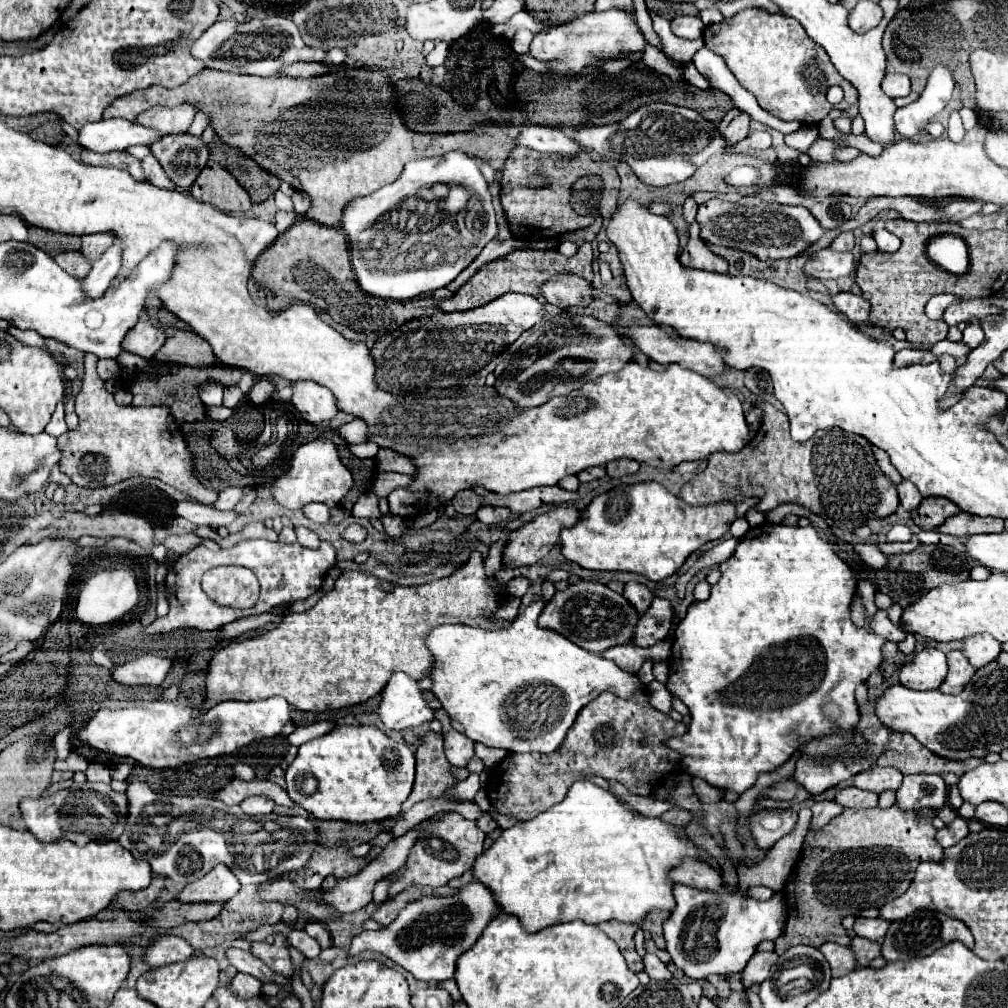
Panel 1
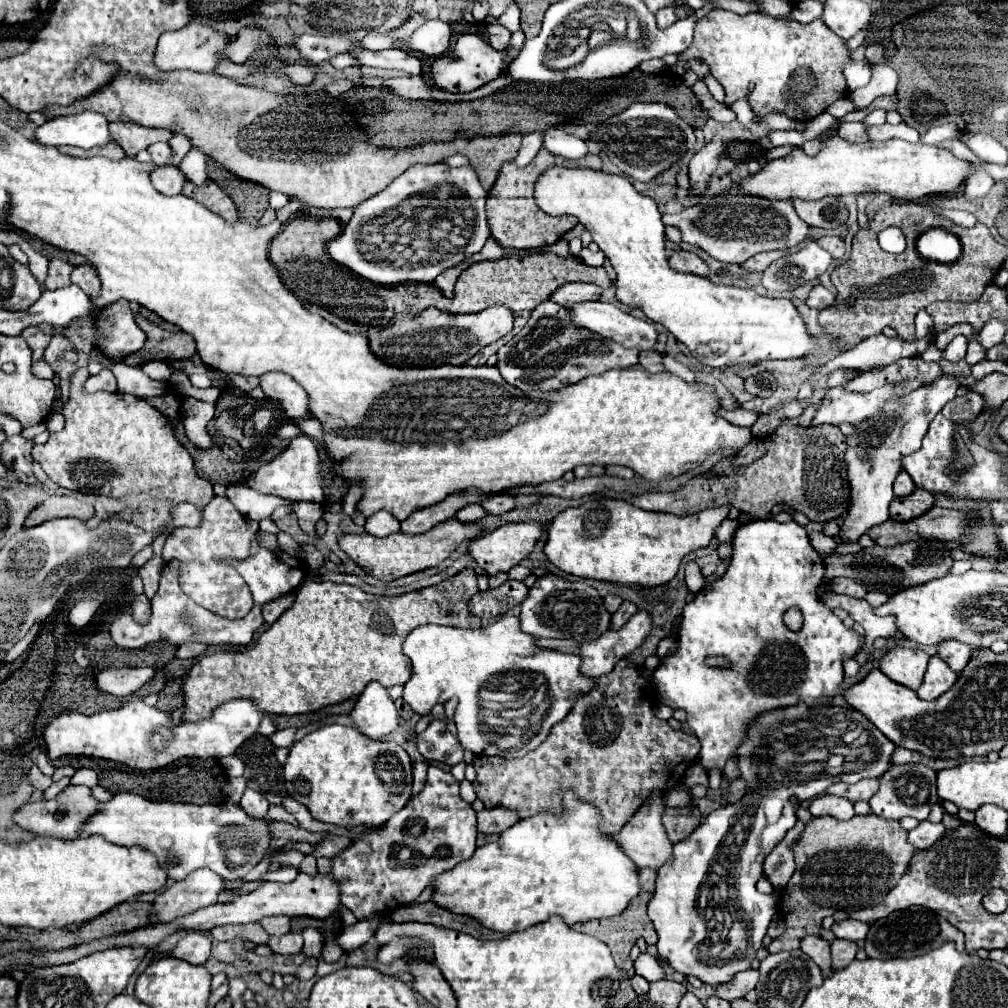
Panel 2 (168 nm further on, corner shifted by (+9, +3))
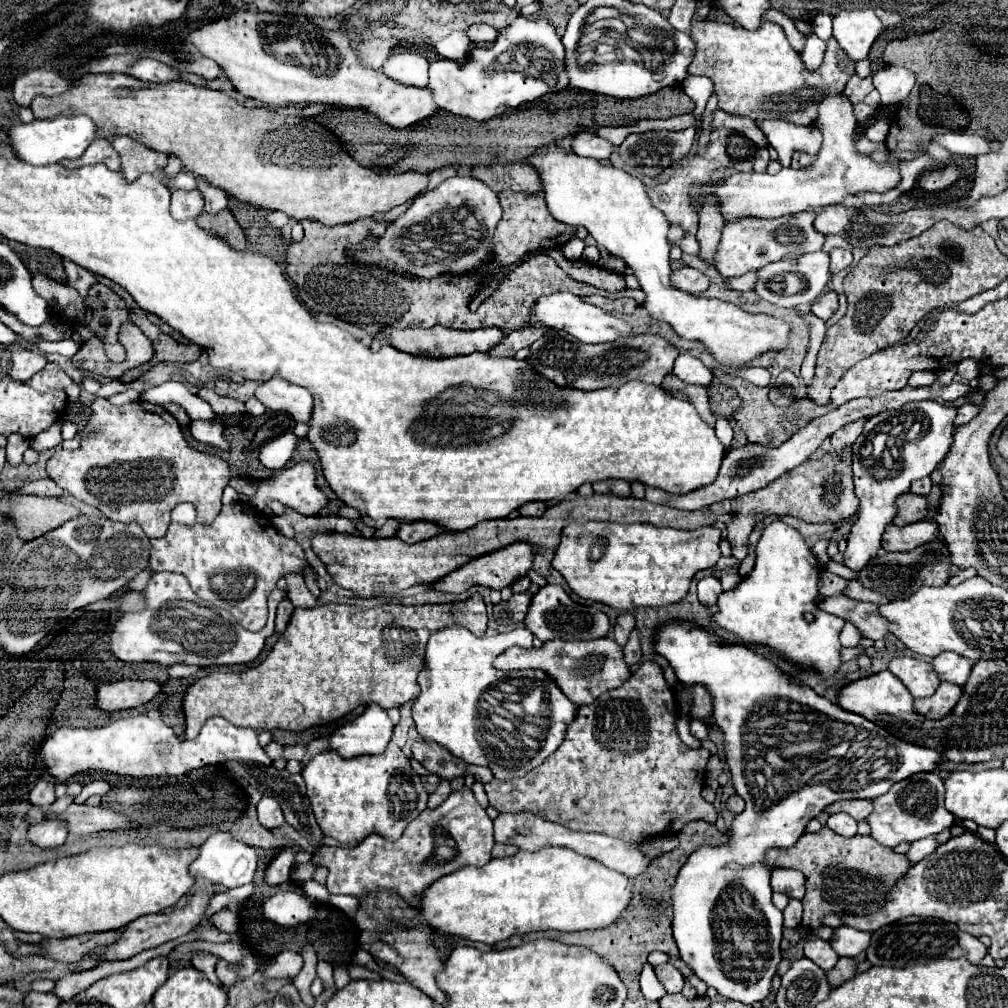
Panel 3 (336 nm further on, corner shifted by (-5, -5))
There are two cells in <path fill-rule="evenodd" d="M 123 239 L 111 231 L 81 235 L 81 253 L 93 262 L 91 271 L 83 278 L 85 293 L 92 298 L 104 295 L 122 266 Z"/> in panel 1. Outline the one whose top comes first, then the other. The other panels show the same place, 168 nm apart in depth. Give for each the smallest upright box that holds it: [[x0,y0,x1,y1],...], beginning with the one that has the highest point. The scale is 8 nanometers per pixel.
[[81,231,117,262],[83,238,123,298]]

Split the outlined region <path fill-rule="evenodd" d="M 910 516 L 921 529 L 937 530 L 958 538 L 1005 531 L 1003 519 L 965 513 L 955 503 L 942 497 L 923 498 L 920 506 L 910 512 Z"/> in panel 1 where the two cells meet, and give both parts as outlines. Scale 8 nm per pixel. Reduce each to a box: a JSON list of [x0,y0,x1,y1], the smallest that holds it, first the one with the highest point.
[[910,497,961,531],[937,510,1005,537]]

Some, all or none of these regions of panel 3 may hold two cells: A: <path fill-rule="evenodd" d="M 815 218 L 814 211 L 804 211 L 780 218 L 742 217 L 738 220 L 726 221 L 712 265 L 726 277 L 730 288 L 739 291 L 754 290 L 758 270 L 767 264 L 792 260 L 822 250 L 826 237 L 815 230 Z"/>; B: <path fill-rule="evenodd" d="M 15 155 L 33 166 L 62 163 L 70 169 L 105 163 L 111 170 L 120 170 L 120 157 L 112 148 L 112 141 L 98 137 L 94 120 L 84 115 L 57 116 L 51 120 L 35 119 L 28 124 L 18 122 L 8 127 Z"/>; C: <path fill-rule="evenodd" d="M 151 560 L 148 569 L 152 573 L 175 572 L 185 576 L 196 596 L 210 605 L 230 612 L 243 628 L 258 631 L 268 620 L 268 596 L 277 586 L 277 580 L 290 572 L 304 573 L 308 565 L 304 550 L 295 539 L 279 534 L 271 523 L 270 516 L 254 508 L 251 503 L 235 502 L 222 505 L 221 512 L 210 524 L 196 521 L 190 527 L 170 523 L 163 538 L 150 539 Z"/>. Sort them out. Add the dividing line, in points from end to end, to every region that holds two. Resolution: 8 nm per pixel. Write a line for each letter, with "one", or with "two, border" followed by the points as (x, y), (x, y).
A: two, border (757, 271), (751, 270), (741, 275), (734, 275), (728, 281)
B: two, border (97, 136), (81, 155), (74, 158), (66, 158), (62, 162)
C: one

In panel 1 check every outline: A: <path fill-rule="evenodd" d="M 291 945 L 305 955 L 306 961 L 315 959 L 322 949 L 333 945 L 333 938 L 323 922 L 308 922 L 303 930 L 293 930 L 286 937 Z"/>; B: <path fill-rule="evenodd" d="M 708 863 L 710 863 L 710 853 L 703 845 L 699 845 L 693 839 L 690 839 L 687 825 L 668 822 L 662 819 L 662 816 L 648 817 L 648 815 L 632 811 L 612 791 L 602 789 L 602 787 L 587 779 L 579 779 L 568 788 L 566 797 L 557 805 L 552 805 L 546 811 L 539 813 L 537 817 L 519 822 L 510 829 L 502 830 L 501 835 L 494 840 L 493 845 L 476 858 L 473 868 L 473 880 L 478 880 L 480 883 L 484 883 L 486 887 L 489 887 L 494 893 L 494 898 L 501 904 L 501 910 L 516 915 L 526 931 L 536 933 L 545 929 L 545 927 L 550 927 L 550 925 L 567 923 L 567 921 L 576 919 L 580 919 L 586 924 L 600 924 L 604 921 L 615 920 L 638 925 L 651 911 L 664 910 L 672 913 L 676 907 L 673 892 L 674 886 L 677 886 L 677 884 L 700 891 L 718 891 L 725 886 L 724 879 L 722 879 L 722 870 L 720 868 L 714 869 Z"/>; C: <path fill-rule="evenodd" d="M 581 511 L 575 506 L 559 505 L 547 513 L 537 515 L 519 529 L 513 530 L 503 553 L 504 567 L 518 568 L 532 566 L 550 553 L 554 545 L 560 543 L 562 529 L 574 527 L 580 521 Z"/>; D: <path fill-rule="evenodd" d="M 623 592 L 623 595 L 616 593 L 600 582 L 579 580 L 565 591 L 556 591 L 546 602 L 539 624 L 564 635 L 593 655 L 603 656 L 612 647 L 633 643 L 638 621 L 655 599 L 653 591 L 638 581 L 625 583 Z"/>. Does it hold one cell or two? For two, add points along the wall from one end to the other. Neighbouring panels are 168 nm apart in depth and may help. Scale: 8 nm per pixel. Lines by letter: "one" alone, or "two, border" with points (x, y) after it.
A: two, border (302, 930), (309, 934), (322, 948)
B: two, border (707, 864), (689, 857), (669, 875), (676, 884)
C: one
D: two, border (623, 594), (631, 605), (640, 616)

